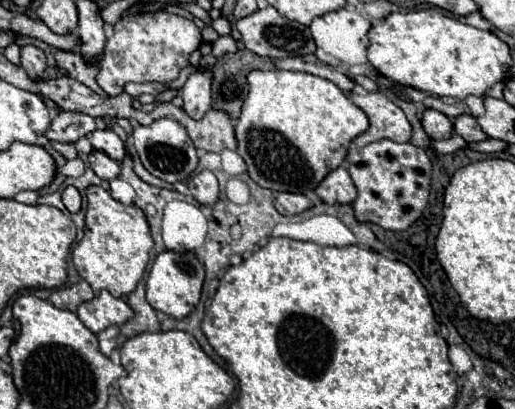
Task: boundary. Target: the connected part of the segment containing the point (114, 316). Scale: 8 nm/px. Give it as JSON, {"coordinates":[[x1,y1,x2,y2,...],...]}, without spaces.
{"coordinates":[[100,291,100,295,96,295,94,299,82,303,76,315,92,333,98,333,110,325,126,323,134,315,134,311,124,299,112,297,108,291]]}

